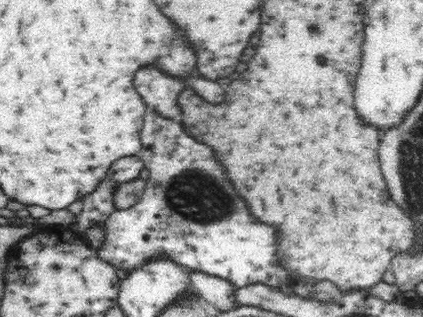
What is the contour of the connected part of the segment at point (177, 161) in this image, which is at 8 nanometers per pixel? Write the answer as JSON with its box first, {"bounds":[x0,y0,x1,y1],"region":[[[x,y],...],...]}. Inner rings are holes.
{"bounds":[96,110,304,288],"region":[[[150,110],[145,114],[140,131],[142,146],[136,153],[149,171],[143,196],[133,207],[116,210],[101,224],[105,230],[105,244],[96,249],[97,256],[115,266],[115,269],[123,268],[129,273],[143,262],[165,255],[179,266],[226,279],[237,288],[254,283],[279,288],[304,278],[279,264],[277,229],[257,221],[249,213],[245,199],[239,197],[227,169],[219,163],[211,147],[187,132],[178,118],[165,118],[159,112]]]}

